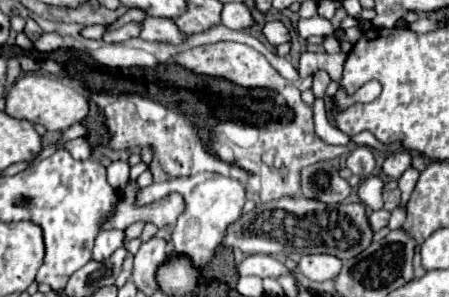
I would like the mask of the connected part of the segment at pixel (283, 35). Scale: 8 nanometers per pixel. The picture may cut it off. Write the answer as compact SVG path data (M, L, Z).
M270 21L270 23L264 27L264 35L266 35L268 43L270 43L270 45L274 45L274 47L278 47L280 43L290 41L288 29L286 29L280 21Z

